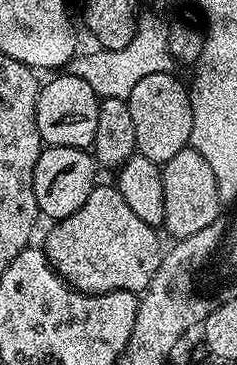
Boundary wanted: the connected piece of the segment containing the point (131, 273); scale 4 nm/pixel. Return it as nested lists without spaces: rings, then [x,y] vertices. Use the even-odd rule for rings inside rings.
[[[96,185],[77,212],[56,221],[52,226],[55,227],[48,232],[45,245],[47,261],[70,286],[84,294],[108,294],[114,290],[143,292],[153,280],[165,253],[164,244],[159,243],[160,231],[145,224],[145,220],[141,220],[141,216],[129,208],[129,204],[125,204],[125,196],[121,196],[114,185]]]

